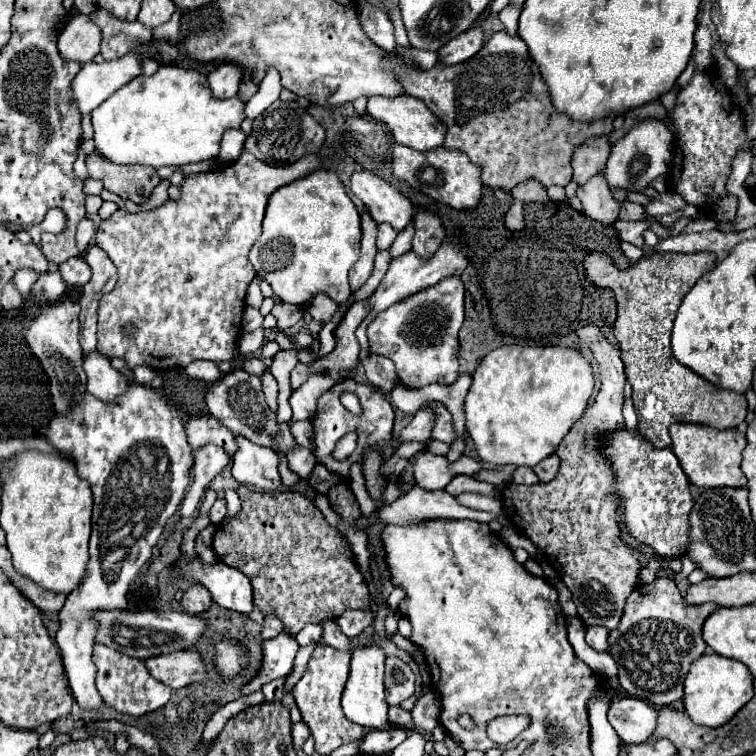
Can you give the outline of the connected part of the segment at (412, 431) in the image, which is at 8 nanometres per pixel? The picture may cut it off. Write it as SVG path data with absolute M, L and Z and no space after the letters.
M423 407L421 411L415 413L413 421L401 429L399 437L397 437L397 443L407 443L407 441L419 441L419 443L425 443L427 439L431 438L431 432L433 423L435 422L435 414L431 409Z

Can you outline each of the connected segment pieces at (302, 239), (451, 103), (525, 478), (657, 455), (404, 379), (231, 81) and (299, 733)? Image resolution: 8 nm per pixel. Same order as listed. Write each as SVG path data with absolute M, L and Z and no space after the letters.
M319 169L271 195L263 233L255 241L249 261L283 303L301 307L319 293L341 303L349 295L347 273L359 259L359 241L361 227L355 203L335 173Z
M505 31L493 33L491 39L481 47L477 55L467 59L465 63L443 67L435 65L429 71L411 67L411 65L393 65L393 73L407 95L413 95L435 113L435 117L447 129L445 133L445 147L455 147L463 151L477 167L481 167L481 179L489 187L499 187L511 191L517 183L525 179L537 179L543 187L549 185L567 185L571 181L571 157L575 147L585 143L589 137L609 135L613 131L611 121L613 117L605 117L593 123L579 123L571 121L567 115L557 113L551 105L549 91L539 75L535 61L531 59L527 45L521 37L511 37Z
M517 467L513 475L513 483L525 483L525 485L535 485L539 483L539 477L533 473L531 467Z
M619 431L607 443L607 455L619 479L619 523L623 521L637 543L649 545L655 555L685 555L687 549L687 515L693 507L689 479L679 467L671 447L655 449L639 433Z
M451 275L449 279L443 279L437 285L427 287L427 289L403 299L401 303L395 303L387 311L379 313L377 319L373 323L369 323L369 327L367 327L371 353L389 357L397 367L397 375L399 375L401 383L409 389L419 389L419 387L425 387L431 383L443 383L443 385L455 383L455 379L459 377L459 373L457 373L457 369L459 369L457 333L463 325L463 297L465 297L465 287L463 287L461 277Z
M227 63L227 65L219 65L217 69L213 69L209 73L209 87L211 87L211 95L215 95L215 99L231 99L237 95L239 83L241 83L241 69Z
M303 721L295 723L295 725L293 725L293 731L291 731L293 747L295 747L295 749L301 749L301 745L305 743L305 739L307 739L309 735L311 735L311 733L309 733L309 727L307 727Z

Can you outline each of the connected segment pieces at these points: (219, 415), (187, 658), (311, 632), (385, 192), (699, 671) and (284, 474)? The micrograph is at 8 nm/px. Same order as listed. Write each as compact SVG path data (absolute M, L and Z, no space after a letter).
M243 369L231 371L231 373L223 375L217 383L213 383L209 387L209 393L207 393L205 401L207 401L209 413L215 419L219 419L227 429L231 429L233 435L243 435L249 441L253 441L255 445L271 447L275 451L283 451L285 455L297 447L297 441L295 441L295 437L291 433L289 421L279 423L277 413L269 409L269 405L265 401L265 395L261 391L259 377L249 375Z
M195 649L147 659L147 669L155 679L163 681L171 689L183 689L207 679L207 665Z
M307 625L307 627L303 627L303 631L299 631L295 635L295 639L297 639L297 643L301 647L321 643L323 641L323 627L321 625Z
M355 171L351 191L365 203L377 223L389 223L401 231L413 217L411 201L371 171Z
M713 653L701 655L695 663L691 663L691 671L687 673L685 679L683 705L697 725L707 727L725 725L751 697L753 697L753 677L741 661Z
M283 453L279 455L281 457L281 463L279 463L279 471L281 471L281 479L283 479L283 485L293 485L299 477L293 473L293 471L289 471L289 467L287 467L287 459L283 457Z

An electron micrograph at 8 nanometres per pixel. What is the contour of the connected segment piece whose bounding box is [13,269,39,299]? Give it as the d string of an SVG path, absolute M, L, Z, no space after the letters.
M21 269L21 271L15 273L13 283L15 283L17 291L19 291L25 299L27 299L27 295L29 295L29 291L31 291L31 285L33 285L33 281L35 281L37 277L39 277L39 275L37 275L35 271L27 271L27 269Z

